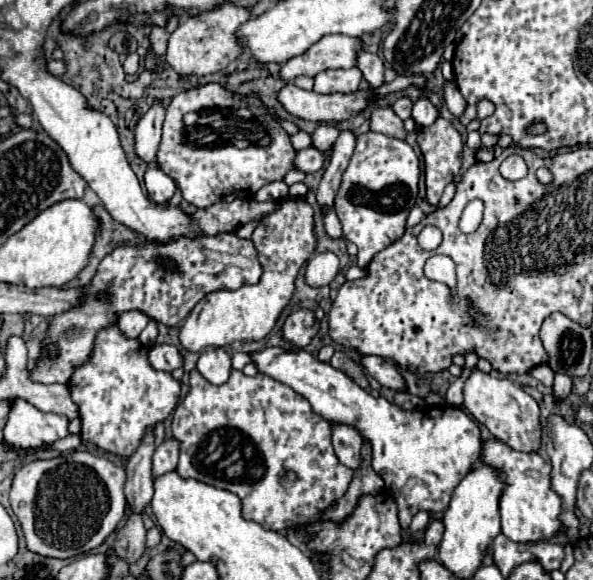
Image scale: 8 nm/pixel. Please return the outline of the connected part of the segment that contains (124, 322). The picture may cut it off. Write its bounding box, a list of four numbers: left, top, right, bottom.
[118,311,150,337]

